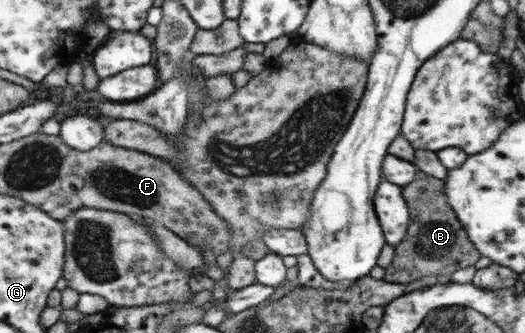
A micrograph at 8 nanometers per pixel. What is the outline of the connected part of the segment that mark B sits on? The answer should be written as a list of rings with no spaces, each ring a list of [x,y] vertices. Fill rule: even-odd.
[[[420,170],[414,180],[403,187],[402,196],[409,206],[409,227],[402,242],[395,246],[392,262],[384,268],[384,281],[405,285],[428,274],[452,274],[474,265],[481,257],[448,204],[444,188],[443,180]]]

